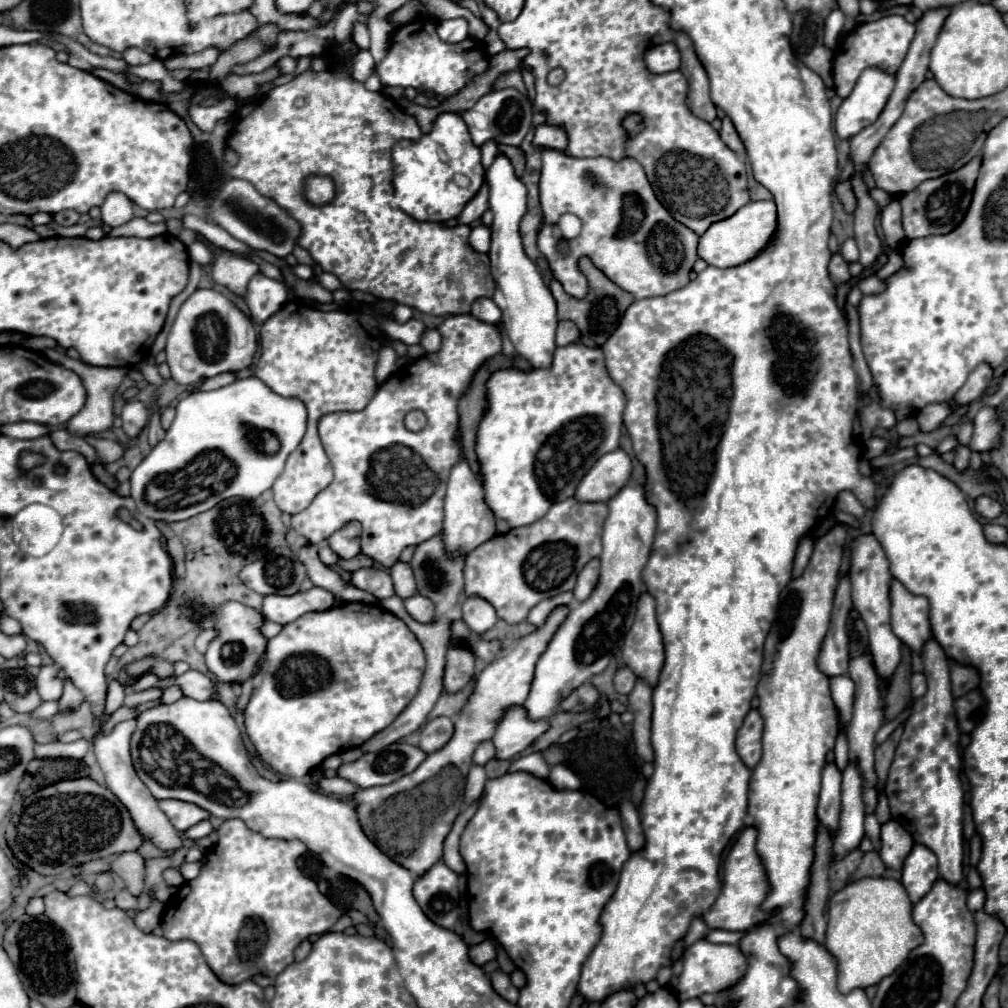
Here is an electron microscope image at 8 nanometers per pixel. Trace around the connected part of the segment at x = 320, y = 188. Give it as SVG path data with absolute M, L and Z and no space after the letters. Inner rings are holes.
M310 176L304 194L312 204L328 204L334 198L334 182L326 176Z

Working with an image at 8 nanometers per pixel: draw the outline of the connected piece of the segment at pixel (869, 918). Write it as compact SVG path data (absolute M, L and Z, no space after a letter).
M862 878L830 898L824 946L838 962L838 990L844 994L854 988L876 986L922 942L922 930L912 920L912 902L894 878Z

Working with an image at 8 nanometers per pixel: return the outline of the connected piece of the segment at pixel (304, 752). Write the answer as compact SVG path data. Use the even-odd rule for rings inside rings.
M358 602L340 604L324 612L308 612L286 624L284 630L268 642L266 658L252 676L254 690L244 710L244 726L258 758L278 774L290 778L306 776L318 768L324 758L360 746L390 726L410 704L412 696L416 696L424 674L424 650L414 632L388 610Z

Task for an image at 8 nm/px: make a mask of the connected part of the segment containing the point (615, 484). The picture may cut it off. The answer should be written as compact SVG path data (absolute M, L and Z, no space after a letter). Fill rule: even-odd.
M616 448L602 458L584 474L574 498L578 502L608 502L628 480L632 474L630 456Z

